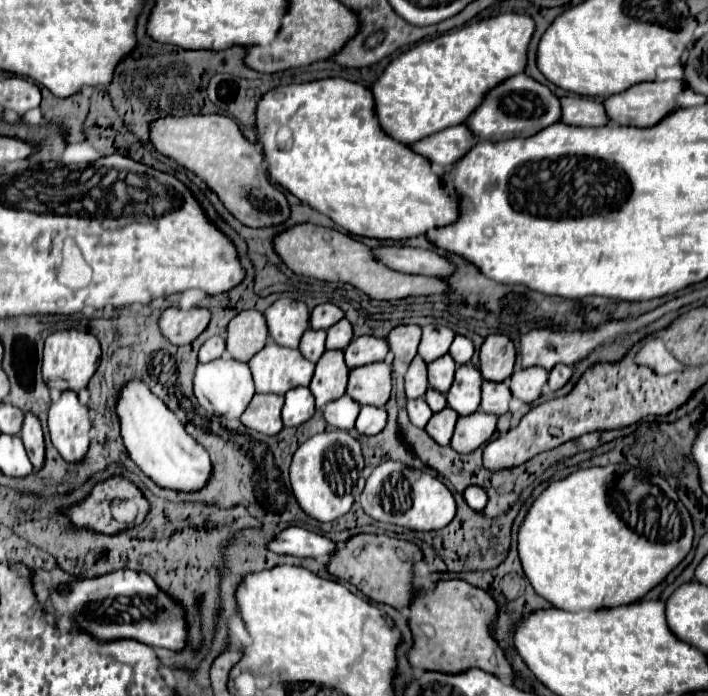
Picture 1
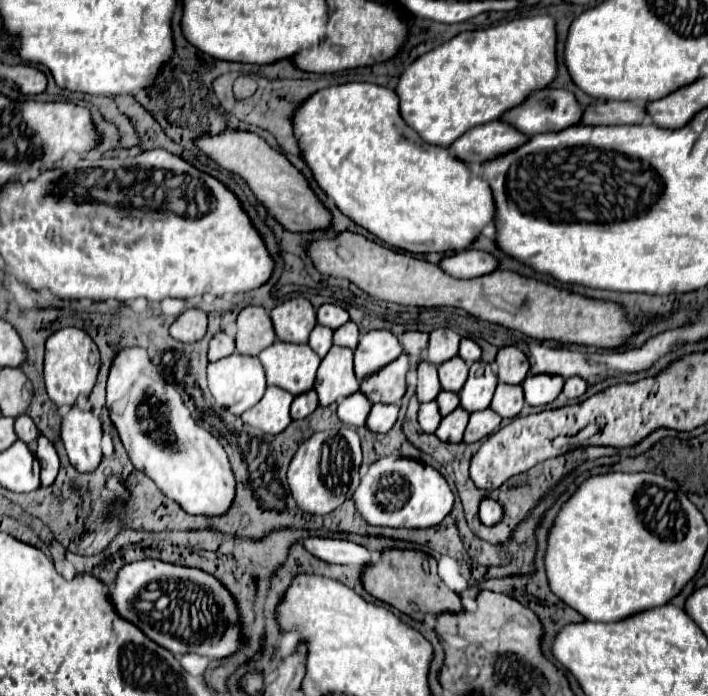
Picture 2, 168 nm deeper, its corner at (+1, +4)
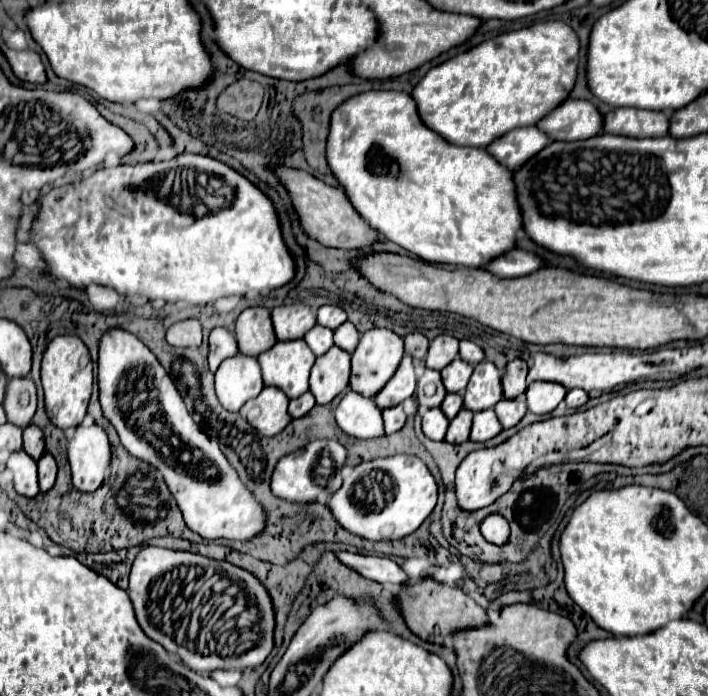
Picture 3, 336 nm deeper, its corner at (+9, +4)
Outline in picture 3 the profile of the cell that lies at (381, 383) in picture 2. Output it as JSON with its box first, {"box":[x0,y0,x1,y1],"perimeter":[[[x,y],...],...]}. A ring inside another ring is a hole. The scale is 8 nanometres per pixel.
{"box":[374,355,416,409],"perimeter":[[[404,355],[398,371],[394,373],[394,377],[388,381],[388,385],[374,397],[374,403],[380,409],[390,409],[400,405],[404,399],[412,397],[416,389],[416,375],[414,375],[414,365],[412,365],[412,357]]]}

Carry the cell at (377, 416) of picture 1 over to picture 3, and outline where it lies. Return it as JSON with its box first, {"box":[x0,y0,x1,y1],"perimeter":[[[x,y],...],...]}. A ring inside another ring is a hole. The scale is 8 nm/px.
{"box":[382,405,406,435],"perimeter":[[[396,405],[392,409],[384,409],[382,415],[384,415],[384,427],[386,427],[388,435],[400,431],[404,427],[404,423],[406,423],[406,413],[404,413],[402,405]]]}

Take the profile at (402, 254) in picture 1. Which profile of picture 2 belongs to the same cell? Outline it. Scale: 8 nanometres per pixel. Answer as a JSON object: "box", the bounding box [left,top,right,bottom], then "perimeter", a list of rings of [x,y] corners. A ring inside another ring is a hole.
{"box":[438,251,498,279],"perimeter":[[[460,251],[460,253],[450,253],[444,255],[438,263],[438,267],[442,271],[448,271],[452,277],[462,277],[462,279],[470,279],[470,277],[480,277],[484,273],[492,273],[498,263],[490,253],[484,251]]]}

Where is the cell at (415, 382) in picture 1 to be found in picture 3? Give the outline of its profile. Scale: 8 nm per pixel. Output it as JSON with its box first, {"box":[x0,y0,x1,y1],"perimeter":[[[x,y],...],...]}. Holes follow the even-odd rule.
{"box":[416,369,448,409],"perimeter":[[[426,369],[424,375],[418,379],[418,389],[416,389],[416,395],[418,395],[418,403],[420,403],[420,409],[432,409],[432,407],[440,407],[444,397],[448,395],[448,391],[444,389],[444,383],[442,383],[442,377],[440,377],[440,371],[434,371],[434,369]]]}

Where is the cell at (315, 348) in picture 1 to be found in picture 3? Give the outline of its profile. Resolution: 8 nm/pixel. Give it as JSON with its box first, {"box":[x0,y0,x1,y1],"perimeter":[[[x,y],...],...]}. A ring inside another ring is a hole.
{"box":[304,325,334,355],"perimeter":[[[316,325],[314,329],[310,329],[310,331],[306,333],[304,341],[306,341],[308,347],[314,351],[314,355],[324,355],[324,353],[334,345],[332,335],[334,335],[332,329],[326,329],[326,327],[322,327],[322,325]]]}

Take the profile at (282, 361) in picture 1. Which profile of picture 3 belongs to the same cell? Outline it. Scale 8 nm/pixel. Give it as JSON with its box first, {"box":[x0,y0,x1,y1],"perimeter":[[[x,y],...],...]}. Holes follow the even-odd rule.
{"box":[258,339,316,399],"perimeter":[[[302,339],[278,341],[272,349],[258,355],[258,361],[262,367],[264,385],[282,389],[290,399],[296,399],[308,391],[308,377],[316,355]]]}

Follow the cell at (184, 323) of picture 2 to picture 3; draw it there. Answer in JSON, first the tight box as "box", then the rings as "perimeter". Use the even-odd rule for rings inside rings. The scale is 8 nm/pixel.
{"box":[166,319,202,347],"perimeter":[[[186,319],[186,321],[174,323],[168,329],[166,339],[172,347],[200,347],[200,343],[202,343],[200,321],[198,319]]]}

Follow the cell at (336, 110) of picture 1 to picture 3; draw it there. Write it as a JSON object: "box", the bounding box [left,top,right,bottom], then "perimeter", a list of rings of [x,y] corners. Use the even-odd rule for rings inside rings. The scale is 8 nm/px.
{"box":[326,91,524,267],"perimeter":[[[366,91],[356,97],[350,97],[346,103],[342,103],[334,113],[332,113],[332,123],[330,123],[330,135],[328,135],[328,147],[326,147],[326,157],[328,165],[338,179],[338,183],[346,189],[354,209],[366,219],[370,227],[380,231],[380,235],[388,241],[398,243],[400,247],[416,253],[420,259],[428,263],[448,263],[448,265],[464,265],[464,267],[484,267],[486,263],[494,261],[498,255],[504,255],[516,247],[516,235],[518,231],[524,229],[520,205],[516,205],[516,185],[512,185],[512,169],[500,165],[486,149],[478,147],[458,147],[454,143],[448,143],[444,137],[428,129],[422,121],[420,115],[416,113],[416,101],[412,101],[410,93],[402,91]]]}

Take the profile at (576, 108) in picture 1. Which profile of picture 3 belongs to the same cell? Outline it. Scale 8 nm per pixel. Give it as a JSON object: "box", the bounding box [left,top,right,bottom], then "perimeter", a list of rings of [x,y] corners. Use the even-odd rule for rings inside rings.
{"box":[604,107,668,137],"perimeter":[[[634,107],[614,109],[604,117],[604,133],[624,137],[666,137],[668,135],[668,111],[646,111]]]}

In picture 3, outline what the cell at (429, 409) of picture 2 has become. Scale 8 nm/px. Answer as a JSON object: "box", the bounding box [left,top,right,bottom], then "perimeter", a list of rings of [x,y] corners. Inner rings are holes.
{"box":[422,409,448,441],"perimeter":[[[428,409],[422,415],[422,429],[432,441],[442,441],[448,429],[448,417],[444,417],[440,409]]]}

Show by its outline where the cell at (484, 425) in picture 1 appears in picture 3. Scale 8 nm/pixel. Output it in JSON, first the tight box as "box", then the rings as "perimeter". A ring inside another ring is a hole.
{"box":[470,409,502,443],"perimeter":[[[486,409],[486,411],[480,411],[480,413],[474,415],[474,425],[472,425],[470,439],[484,443],[484,441],[494,439],[500,431],[502,431],[502,425],[500,425],[494,409]]]}

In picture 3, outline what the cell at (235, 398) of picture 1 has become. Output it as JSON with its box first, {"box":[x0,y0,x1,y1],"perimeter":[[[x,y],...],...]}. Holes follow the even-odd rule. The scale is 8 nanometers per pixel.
{"box":[216,353,262,411],"perimeter":[[[238,353],[226,359],[216,371],[216,395],[228,411],[238,411],[246,401],[258,397],[262,389],[262,373],[256,357]]]}

